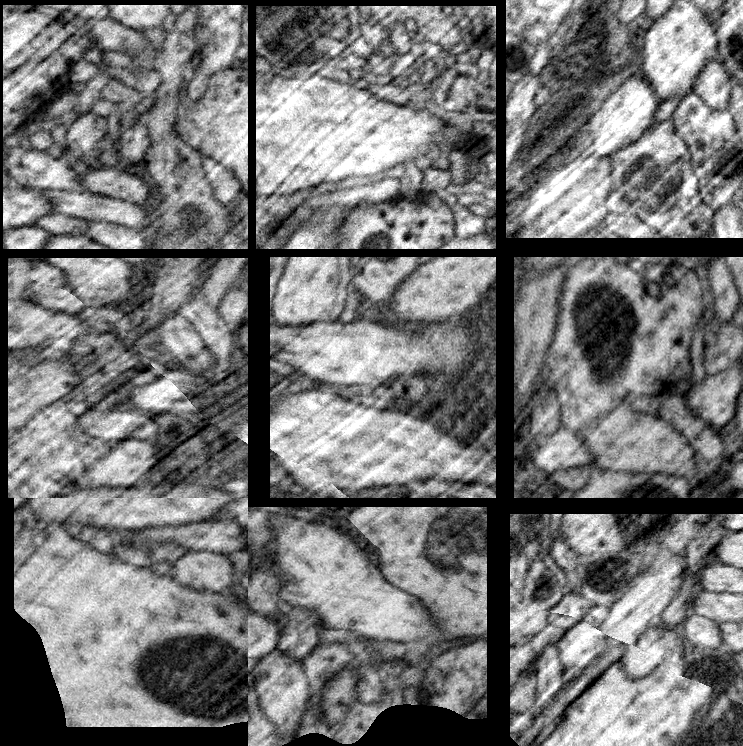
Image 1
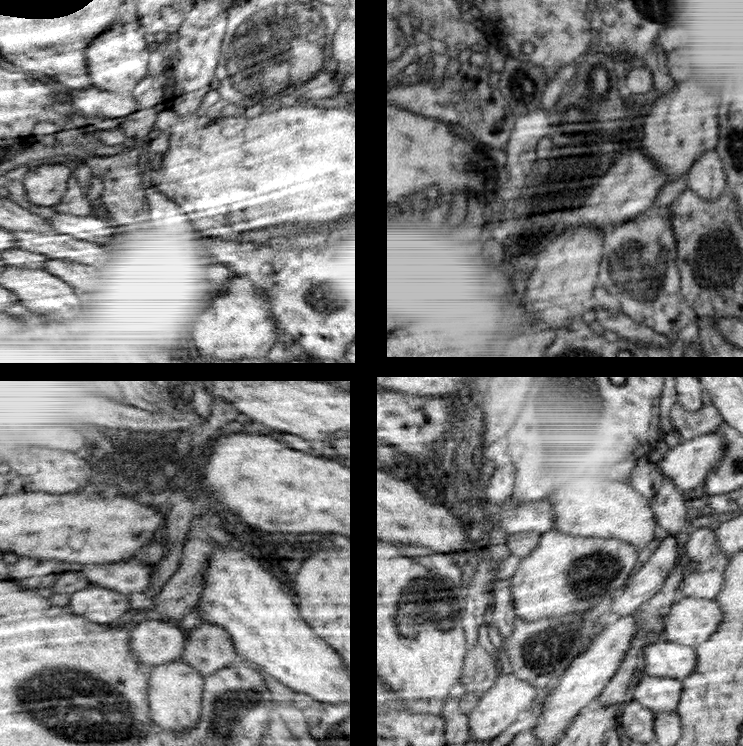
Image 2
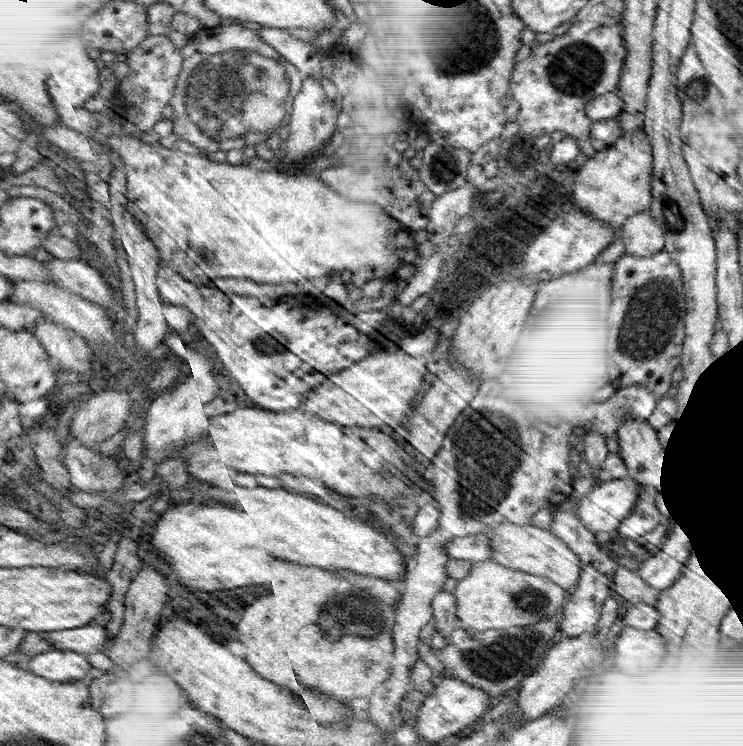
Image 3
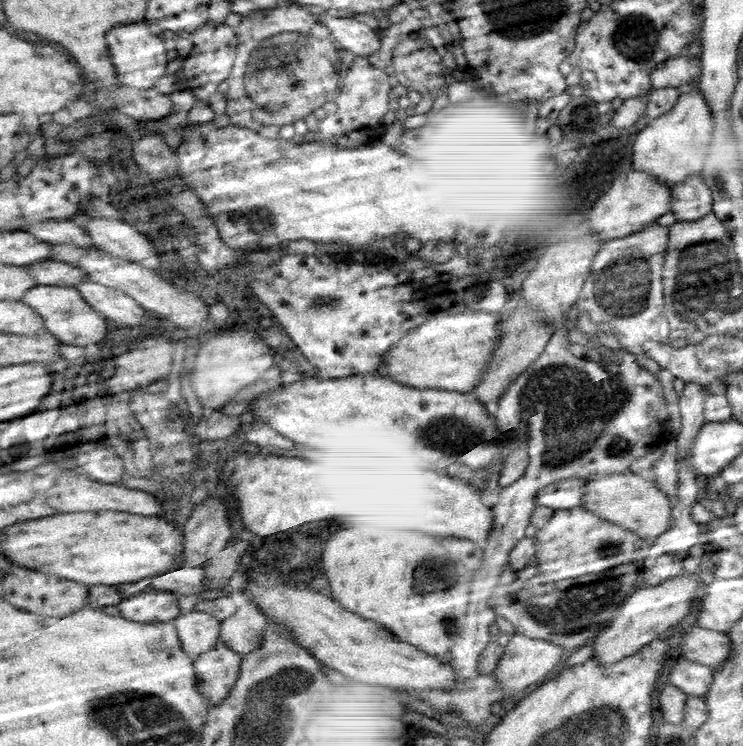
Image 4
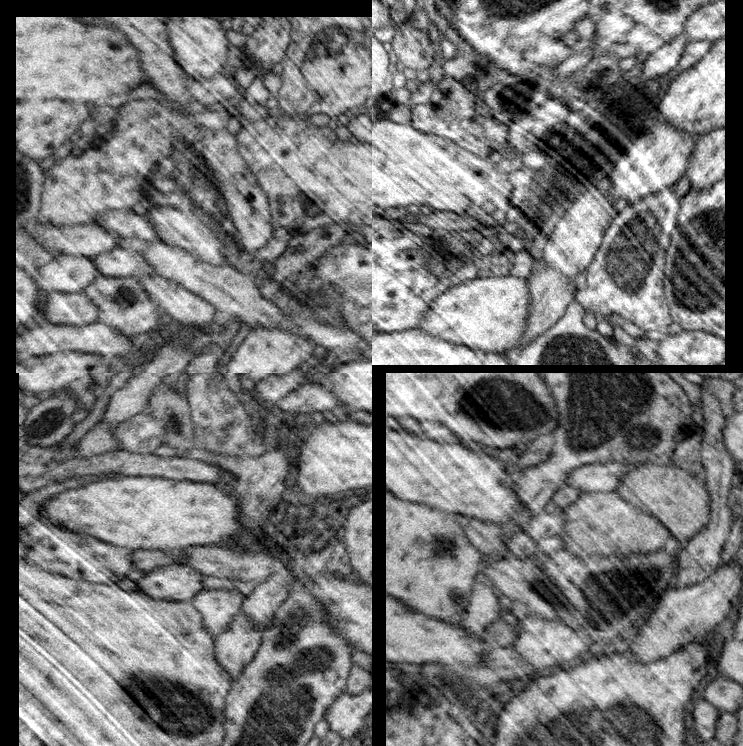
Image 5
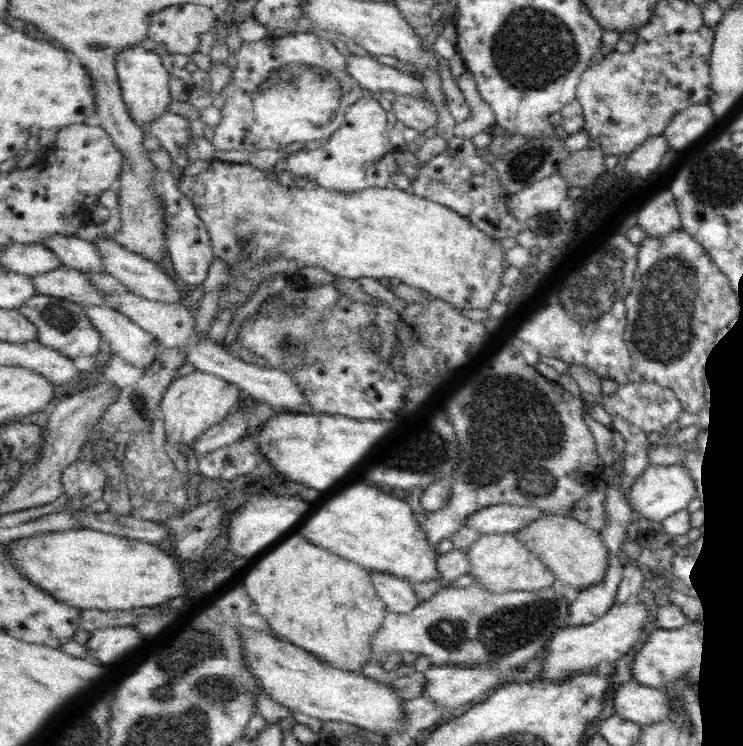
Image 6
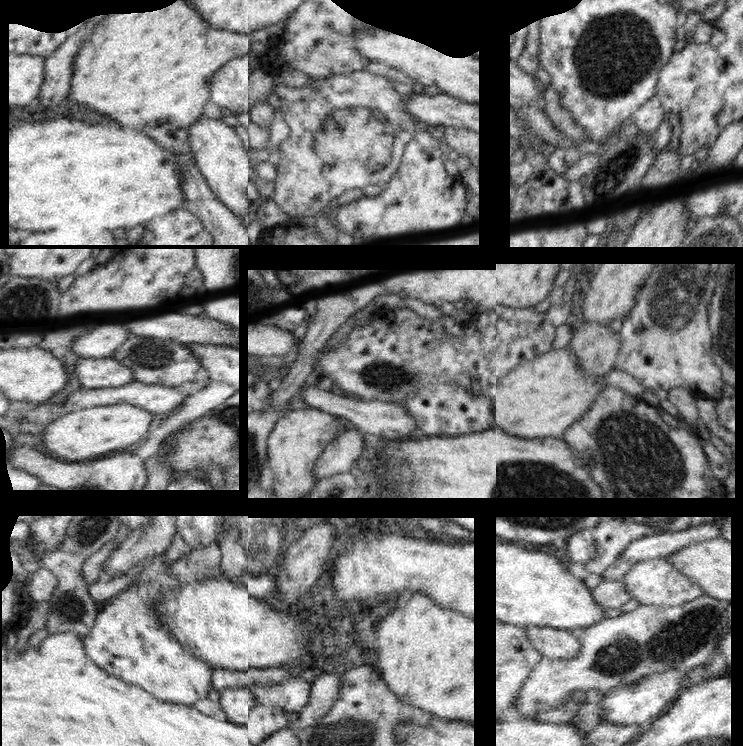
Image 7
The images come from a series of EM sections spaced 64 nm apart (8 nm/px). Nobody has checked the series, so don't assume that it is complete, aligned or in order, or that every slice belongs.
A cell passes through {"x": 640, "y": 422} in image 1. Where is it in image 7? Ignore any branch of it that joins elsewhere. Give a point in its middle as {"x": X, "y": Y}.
{"x": 720, "y": 568}

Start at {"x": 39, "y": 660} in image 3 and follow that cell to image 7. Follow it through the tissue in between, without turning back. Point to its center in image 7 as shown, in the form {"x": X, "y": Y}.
{"x": 246, "y": 707}

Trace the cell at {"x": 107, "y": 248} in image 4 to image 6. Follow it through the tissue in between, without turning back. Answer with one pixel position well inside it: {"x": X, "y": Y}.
{"x": 144, "y": 277}

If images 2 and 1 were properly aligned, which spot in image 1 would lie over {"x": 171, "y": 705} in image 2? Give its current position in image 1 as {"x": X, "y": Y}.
{"x": 280, "y": 691}

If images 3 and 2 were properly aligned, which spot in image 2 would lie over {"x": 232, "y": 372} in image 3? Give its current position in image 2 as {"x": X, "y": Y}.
{"x": 284, "y": 324}

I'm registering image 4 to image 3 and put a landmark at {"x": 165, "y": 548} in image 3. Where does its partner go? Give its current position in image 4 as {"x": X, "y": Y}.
{"x": 221, "y": 493}

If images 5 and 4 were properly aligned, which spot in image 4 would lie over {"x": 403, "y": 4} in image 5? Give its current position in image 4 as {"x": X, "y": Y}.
{"x": 406, "y": 26}

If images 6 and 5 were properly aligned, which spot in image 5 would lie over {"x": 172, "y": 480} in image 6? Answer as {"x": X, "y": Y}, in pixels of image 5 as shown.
{"x": 246, "y": 422}

